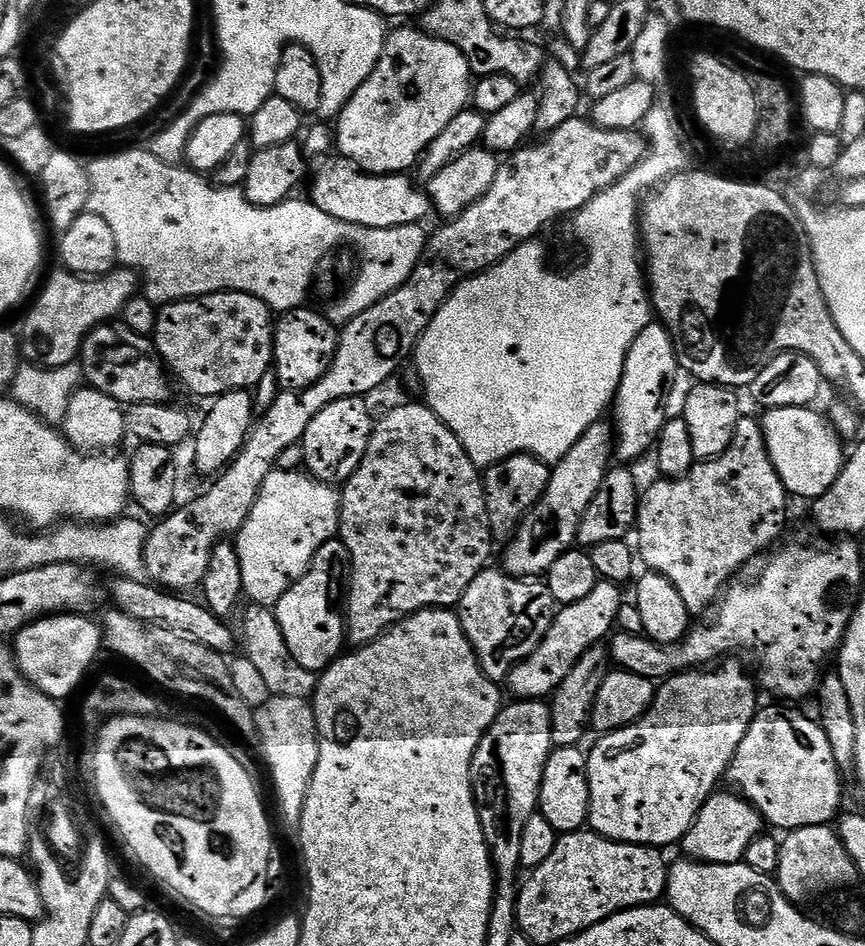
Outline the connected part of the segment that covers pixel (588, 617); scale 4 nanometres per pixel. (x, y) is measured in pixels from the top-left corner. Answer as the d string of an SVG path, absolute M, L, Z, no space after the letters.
M600 580L594 590L582 598L582 602L563 605L552 617L550 630L546 638L542 638L538 650L512 667L512 673L506 681L507 687L512 687L511 695L522 700L544 700L551 697L556 688L562 686L562 678L574 670L578 658L582 658L586 650L601 643L605 639L603 636L607 637L617 627L620 605L626 600L626 596L620 592L623 592L621 585Z

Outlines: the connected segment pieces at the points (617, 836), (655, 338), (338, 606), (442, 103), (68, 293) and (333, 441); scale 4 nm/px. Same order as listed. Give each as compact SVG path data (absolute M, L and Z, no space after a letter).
M728 658L719 666L711 670L689 670L677 672L663 681L656 689L656 697L648 707L648 712L642 718L638 718L630 726L619 728L613 732L603 733L599 737L600 741L593 746L592 752L587 753L588 757L588 781L590 782L590 810L588 811L588 824L591 831L597 832L599 836L604 836L608 840L621 840L627 844L651 844L653 848L663 849L664 844L679 845L683 841L685 834L692 829L692 823L696 821L696 816L702 810L702 806L709 796L717 791L719 780L725 779L728 764L734 758L738 746L742 746L742 738L746 738L746 730L750 730L750 722L754 719L758 711L756 704L756 692L758 684L755 679L748 677L748 672L739 664L739 659Z
M653 322L638 334L634 346L630 346L624 373L620 379L620 388L616 391L614 412L614 432L618 437L618 456L624 462L636 460L643 452L651 453L663 430L670 413L664 405L668 396L668 387L676 380L678 372L678 357L676 346L668 329L659 322Z
M328 540L314 554L308 567L308 573L274 606L278 626L282 626L282 638L286 638L286 646L290 646L290 654L298 666L306 666L313 670L328 668L341 655L346 644L346 616L342 611L342 589L350 576L348 548L343 540Z
M400 28L387 33L384 49L370 78L358 86L335 121L334 144L339 155L354 162L363 172L374 172L377 176L386 176L389 172L407 173L408 167L419 161L430 142L446 130L447 124L454 122L463 108L469 107L474 77L462 50L416 28Z
M117 266L104 276L78 276L59 270L44 284L36 305L24 320L20 351L25 361L42 368L73 363L81 355L84 339L101 324L115 321L138 292L138 276L130 268Z
M359 396L330 402L330 406L326 406L322 414L315 416L310 426L306 426L306 434L302 441L305 452L303 467L317 480L335 485L336 480L348 481L358 470L374 427L374 415L372 416L371 410L368 409L368 402Z

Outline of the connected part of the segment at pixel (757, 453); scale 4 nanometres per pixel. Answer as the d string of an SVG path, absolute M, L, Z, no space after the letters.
M748 414L741 415L738 426L736 427L736 436L732 440L732 445L729 446L724 453L720 456L716 456L713 460L702 460L693 464L692 469L690 469L686 475L680 476L677 480L656 478L656 481L654 481L649 488L645 487L643 489L640 497L640 513L636 516L635 527L635 531L637 533L640 532L640 548L638 544L639 559L642 561L645 569L657 572L659 576L664 576L670 581L674 588L678 590L678 594L682 594L682 602L686 602L686 610L693 617L700 615L700 617L703 617L705 613L721 599L722 590L727 589L729 585L733 583L734 577L732 577L732 575L734 575L743 564L750 563L759 552L765 551L764 553L767 553L769 549L781 539L779 536L783 534L784 523L788 520L788 503L790 503L789 494L787 490L784 489L784 484L778 478L778 474L774 470L772 459L768 453L768 447L764 441L763 423L761 423L757 417L755 420L754 417L748 416Z

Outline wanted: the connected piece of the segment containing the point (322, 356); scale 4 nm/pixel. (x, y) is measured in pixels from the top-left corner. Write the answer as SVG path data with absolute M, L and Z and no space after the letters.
M305 306L295 308L293 312L285 312L275 321L274 327L276 337L274 338L274 371L277 380L280 381L280 387L284 390L299 390L301 388L309 388L314 382L318 382L318 378L322 378L322 374L326 374L326 370L332 364L332 359L336 353L336 342L338 339L337 325L328 319L327 315L311 312L311 307Z

